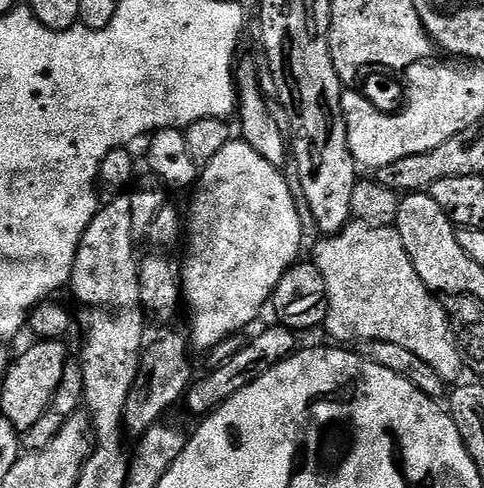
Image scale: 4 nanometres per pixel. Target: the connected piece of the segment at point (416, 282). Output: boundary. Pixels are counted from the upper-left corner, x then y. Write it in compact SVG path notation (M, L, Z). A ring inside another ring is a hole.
M350 221L339 233L322 237L312 252L313 265L319 268L319 272L323 272L323 280L327 280L329 311L325 317L324 329L329 330L337 344L353 344L349 343L353 341L399 344L402 348L407 348L407 352L415 352L419 360L431 364L431 368L435 368L441 378L452 380L459 377L463 355L449 324L449 316L441 307L437 295L427 289L423 280L419 280L419 272L415 272L415 264L411 264L399 232L391 226L374 226L365 222Z

